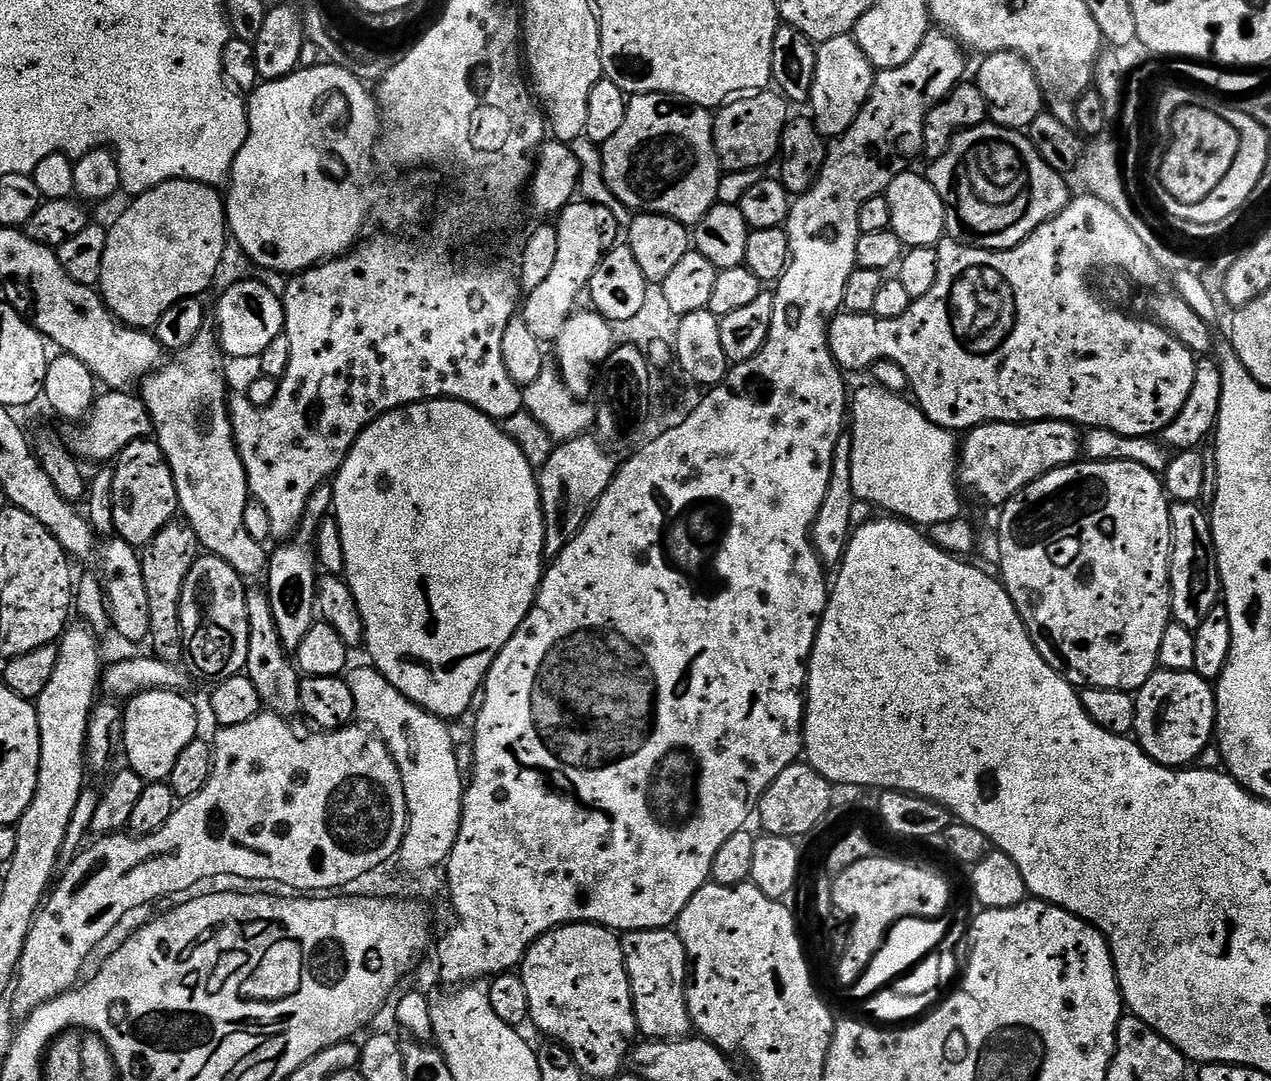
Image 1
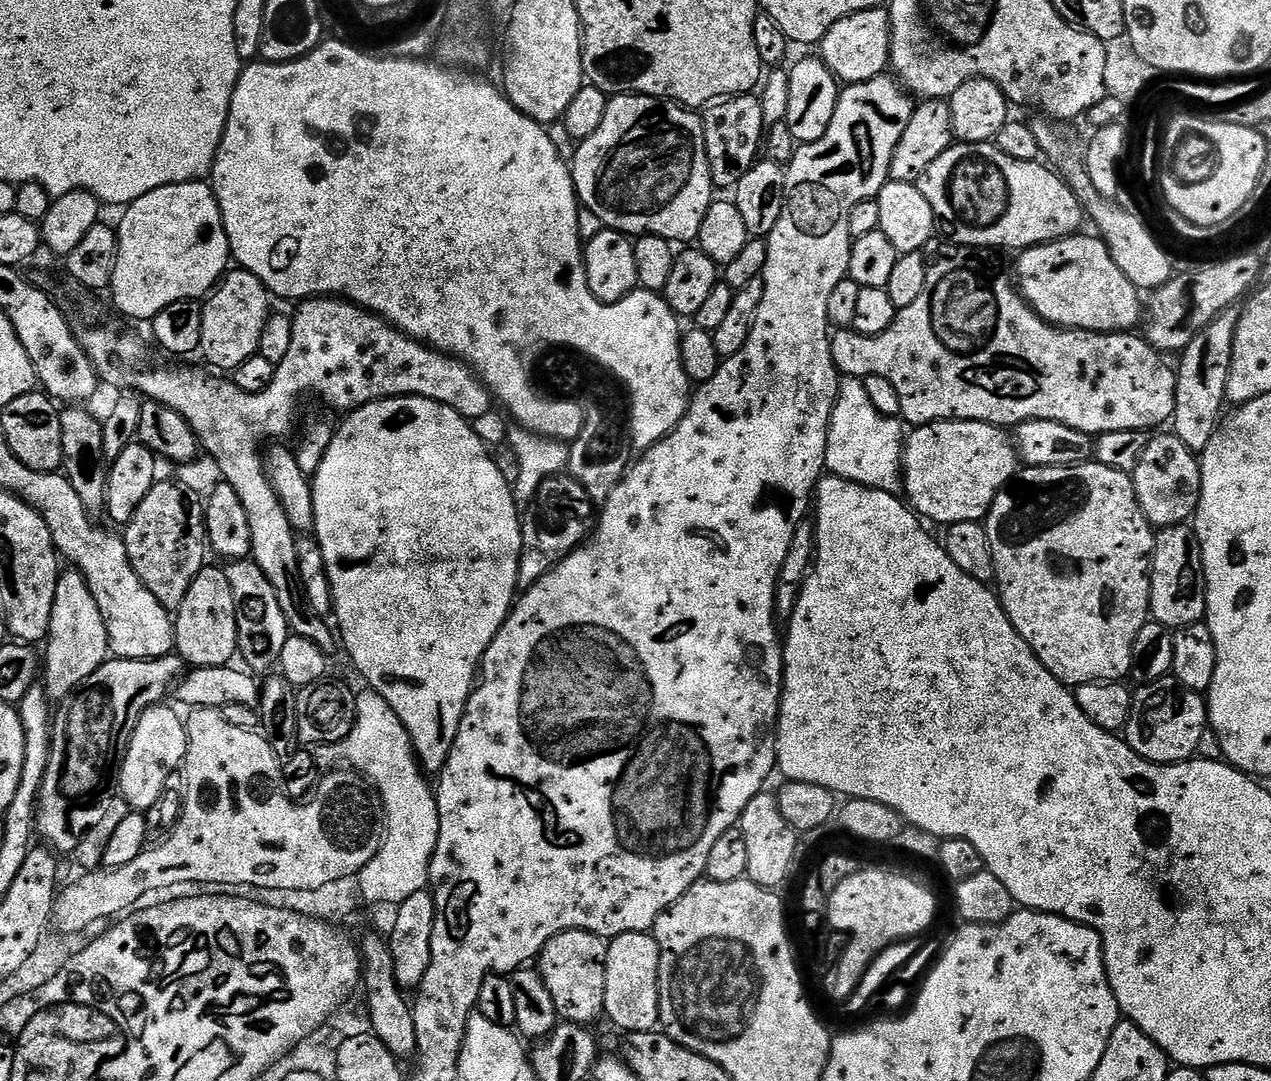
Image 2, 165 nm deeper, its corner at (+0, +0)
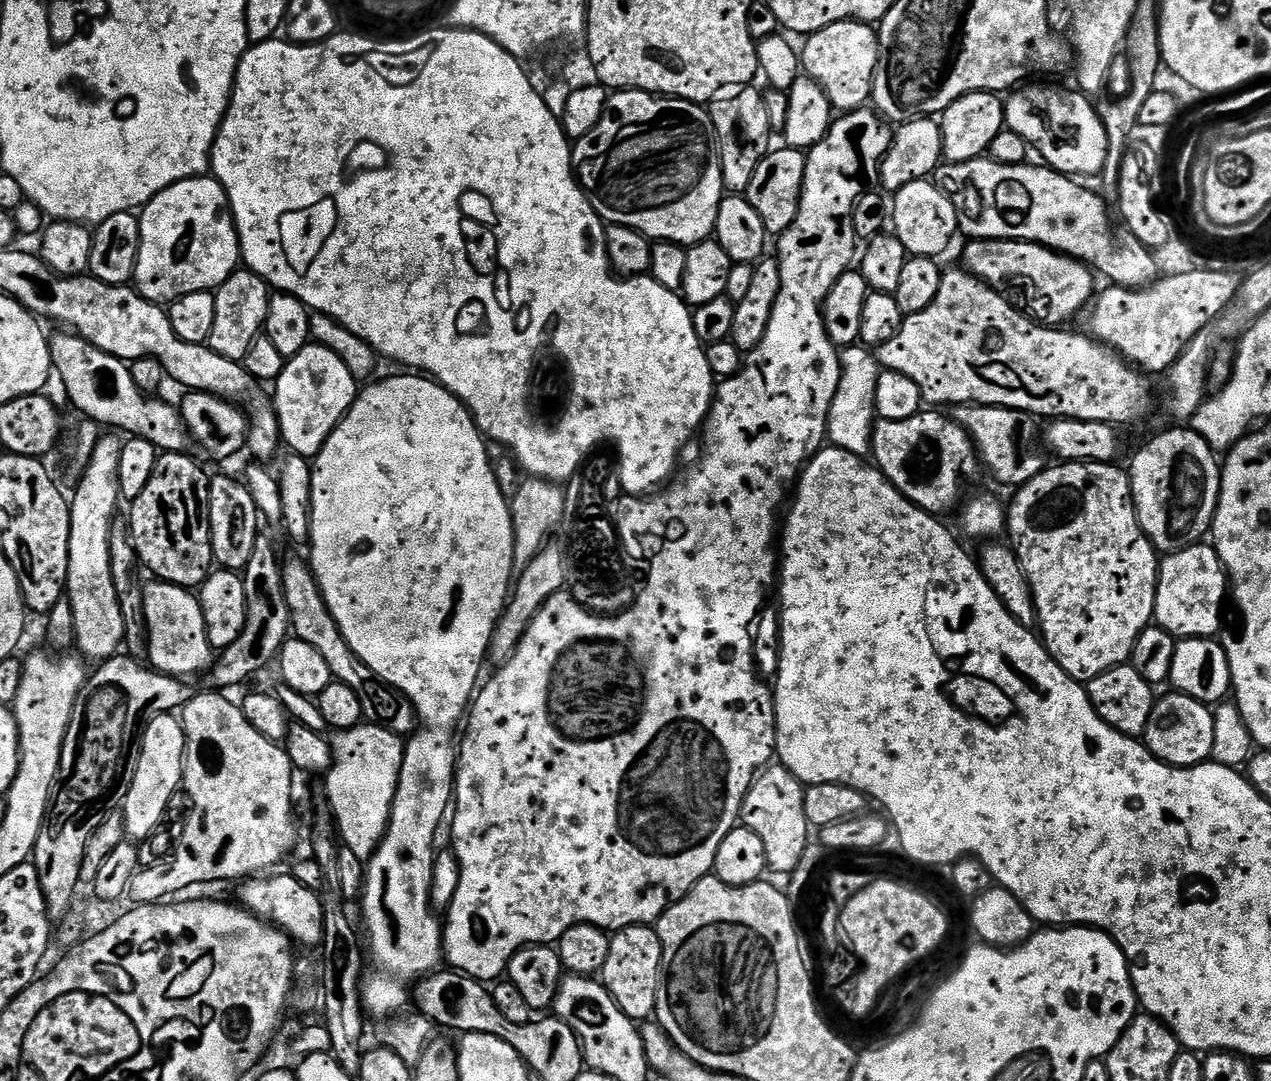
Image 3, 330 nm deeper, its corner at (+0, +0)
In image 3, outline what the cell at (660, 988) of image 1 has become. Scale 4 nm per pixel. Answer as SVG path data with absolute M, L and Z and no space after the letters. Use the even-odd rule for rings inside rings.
M647 924L619 929L610 939L610 954L602 973L604 989L631 1020L648 1022L655 1017L656 1005L662 996L664 971L664 943L658 938L655 927Z

